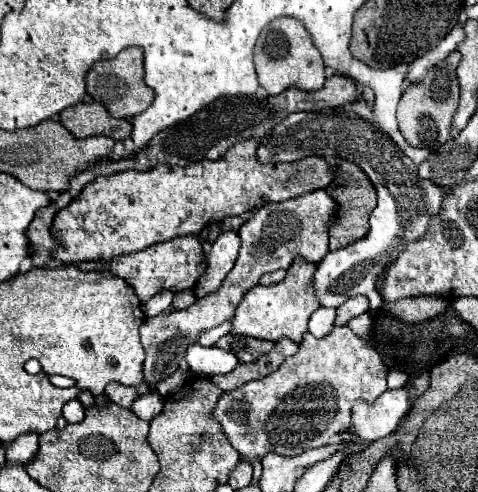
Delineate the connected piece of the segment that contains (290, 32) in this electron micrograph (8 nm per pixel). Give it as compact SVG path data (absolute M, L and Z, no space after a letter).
M276 18L260 34L254 50L258 82L268 94L280 94L290 86L300 90L320 90L324 86L324 62L318 48L312 44L308 30L296 18Z

